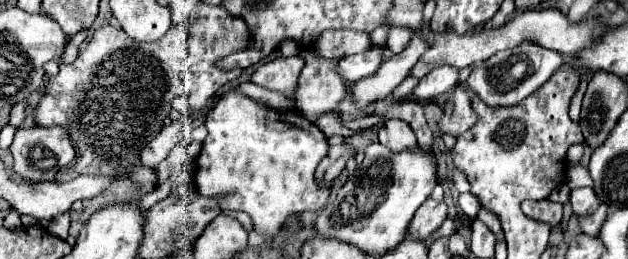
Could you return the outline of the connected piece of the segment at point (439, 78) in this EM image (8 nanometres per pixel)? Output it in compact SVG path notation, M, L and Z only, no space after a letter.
M442 65L420 79L420 83L412 91L412 95L418 101L434 99L434 97L450 91L456 83L458 83L458 69L451 65Z

